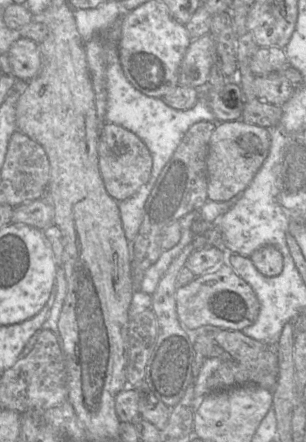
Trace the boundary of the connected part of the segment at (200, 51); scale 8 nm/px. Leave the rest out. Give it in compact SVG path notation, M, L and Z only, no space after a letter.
M211 34L192 40L178 70L178 85L195 89L204 88L215 62L216 45Z

